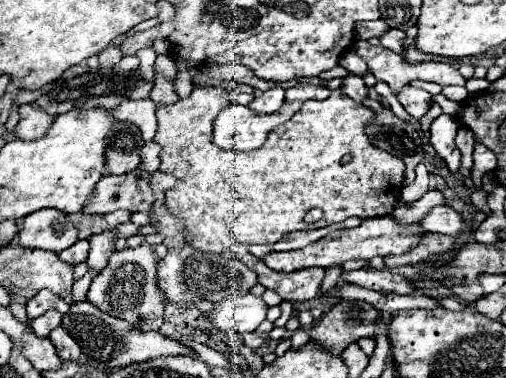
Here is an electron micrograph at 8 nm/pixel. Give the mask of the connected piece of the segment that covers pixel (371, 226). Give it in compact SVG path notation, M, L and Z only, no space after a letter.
M389 215L387 217L379 217L379 219L363 219L363 223L355 229L343 229L343 231L333 231L327 237L297 249L297 251L281 251L275 253L271 251L269 255L263 257L265 265L271 267L273 271L299 271L299 269L307 269L307 267L329 267L335 263L345 263L349 259L371 259L375 255L401 255L405 251L409 251L411 247L415 247L415 243L419 243L421 239L421 229L419 225L409 225L409 227L401 227L397 225Z

